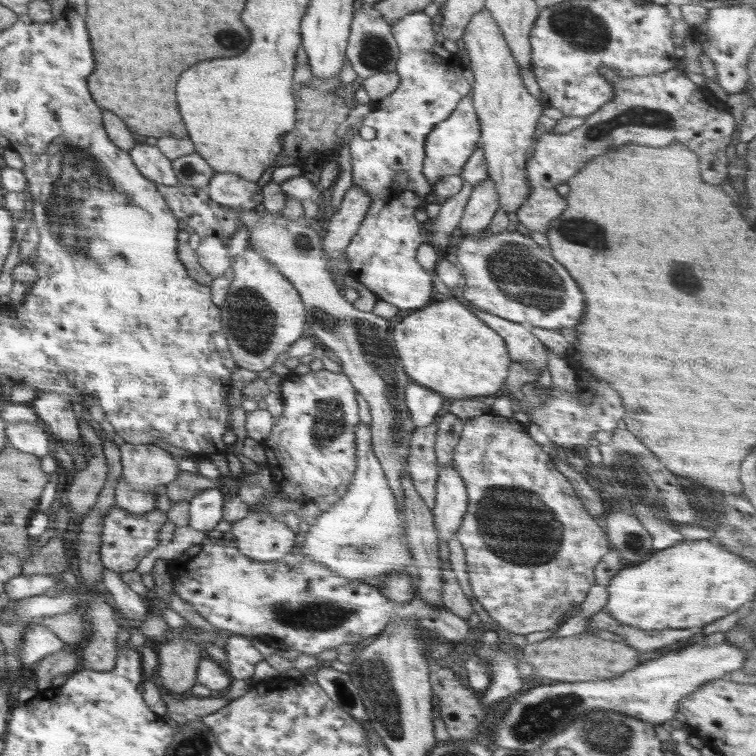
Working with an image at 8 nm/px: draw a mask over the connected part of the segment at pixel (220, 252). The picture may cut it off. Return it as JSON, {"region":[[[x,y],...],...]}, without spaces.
{"region":[[[218,237],[201,239],[200,245],[195,249],[198,262],[212,278],[222,277],[230,267],[227,244]]]}

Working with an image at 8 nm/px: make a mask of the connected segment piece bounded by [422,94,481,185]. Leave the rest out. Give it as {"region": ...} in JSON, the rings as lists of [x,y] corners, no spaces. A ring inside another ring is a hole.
{"region":[[[469,94],[458,102],[456,109],[446,120],[434,125],[432,131],[426,135],[426,143],[424,143],[426,155],[422,163],[424,178],[433,185],[442,178],[462,173],[462,167],[479,144],[480,135],[480,122]]]}

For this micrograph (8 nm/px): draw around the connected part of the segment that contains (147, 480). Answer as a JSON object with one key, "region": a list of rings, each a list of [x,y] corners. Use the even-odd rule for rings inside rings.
{"region":[[[124,443],[119,448],[121,476],[132,490],[154,493],[160,485],[170,484],[178,475],[178,462],[155,444]]]}

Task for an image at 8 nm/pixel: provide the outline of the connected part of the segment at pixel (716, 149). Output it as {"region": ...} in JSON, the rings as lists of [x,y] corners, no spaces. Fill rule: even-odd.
{"region":[[[602,68],[600,73],[614,85],[614,98],[586,117],[584,124],[578,128],[566,133],[554,133],[552,128],[540,135],[534,145],[534,155],[526,163],[531,193],[517,210],[520,224],[528,230],[546,233],[550,222],[568,208],[568,203],[558,194],[556,187],[576,176],[578,170],[594,156],[604,156],[612,148],[626,144],[656,148],[682,144],[701,157],[702,178],[706,182],[722,184],[730,181],[730,140],[736,134],[737,123],[729,108],[706,86],[695,84],[678,68],[662,74],[632,78],[620,78],[608,68]]]}

